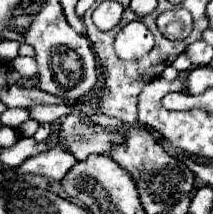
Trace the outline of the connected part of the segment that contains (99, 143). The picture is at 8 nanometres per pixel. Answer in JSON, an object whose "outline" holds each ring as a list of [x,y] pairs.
{"outline":[[[65,116],[59,128],[59,142],[81,162],[91,154],[111,152],[113,146],[125,142],[125,136],[117,130],[107,130],[97,124],[85,124],[79,116]]]}

